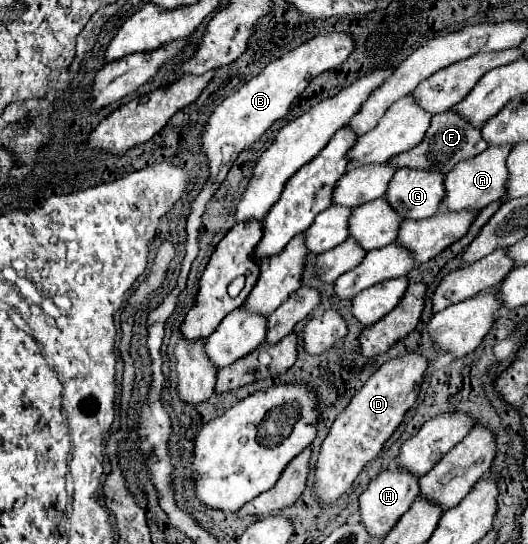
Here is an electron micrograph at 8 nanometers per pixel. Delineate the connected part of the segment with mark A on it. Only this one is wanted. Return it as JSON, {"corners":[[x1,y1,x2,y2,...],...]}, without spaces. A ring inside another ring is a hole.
{"corners":[[512,145,488,147,482,155,476,155,472,159,458,163,458,167,454,167,454,171,450,171,444,181,444,185,446,185,444,207,450,211,460,211,466,207,484,209,492,201,498,201,506,193,506,187,510,181,510,173,506,167,506,159,508,159,510,151,512,151]]}

